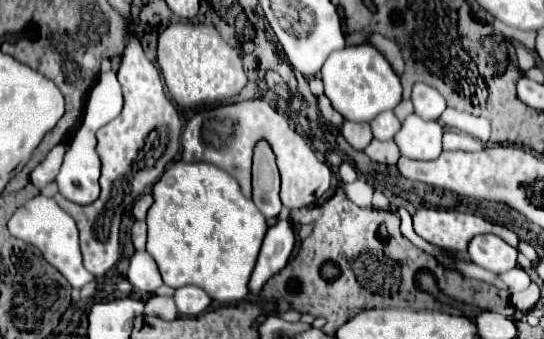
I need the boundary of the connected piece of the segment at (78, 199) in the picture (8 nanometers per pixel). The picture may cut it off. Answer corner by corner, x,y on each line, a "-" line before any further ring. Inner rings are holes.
66,165
66,173
58,173
60,193
78,205
90,205
100,195
100,165

